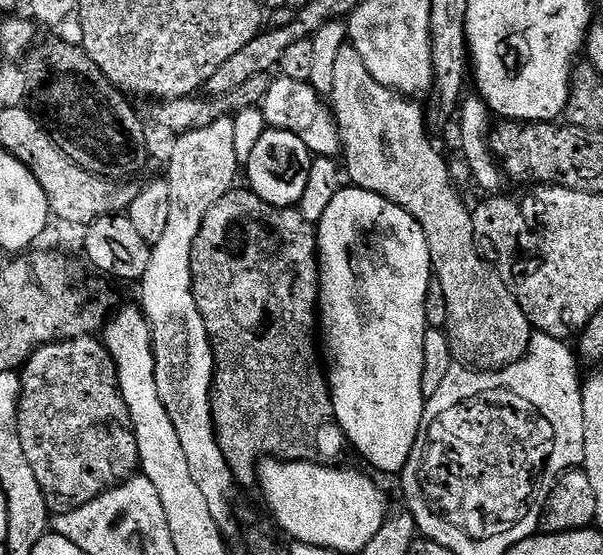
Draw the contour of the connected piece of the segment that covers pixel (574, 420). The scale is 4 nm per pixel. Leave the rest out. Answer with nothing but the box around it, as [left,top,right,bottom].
[501,332,585,436]

